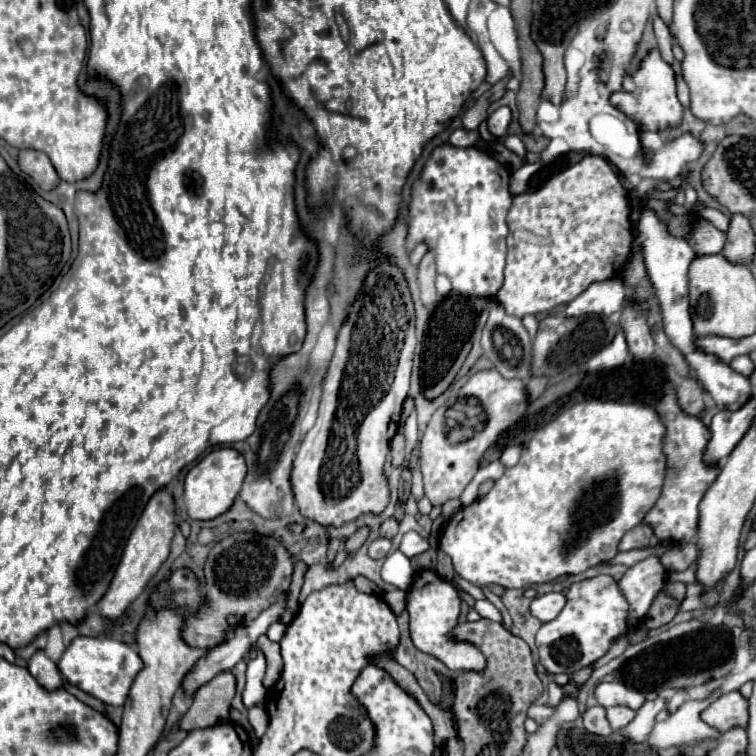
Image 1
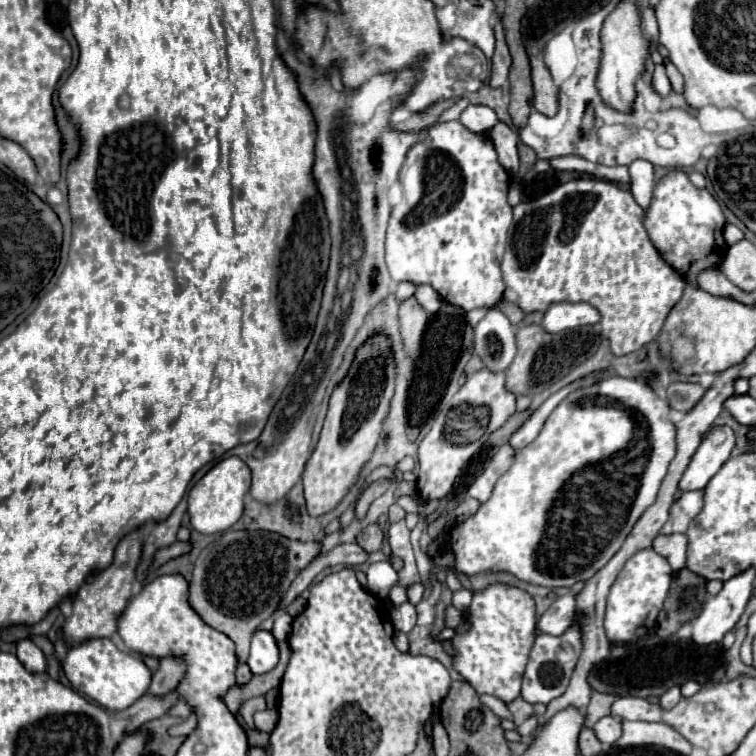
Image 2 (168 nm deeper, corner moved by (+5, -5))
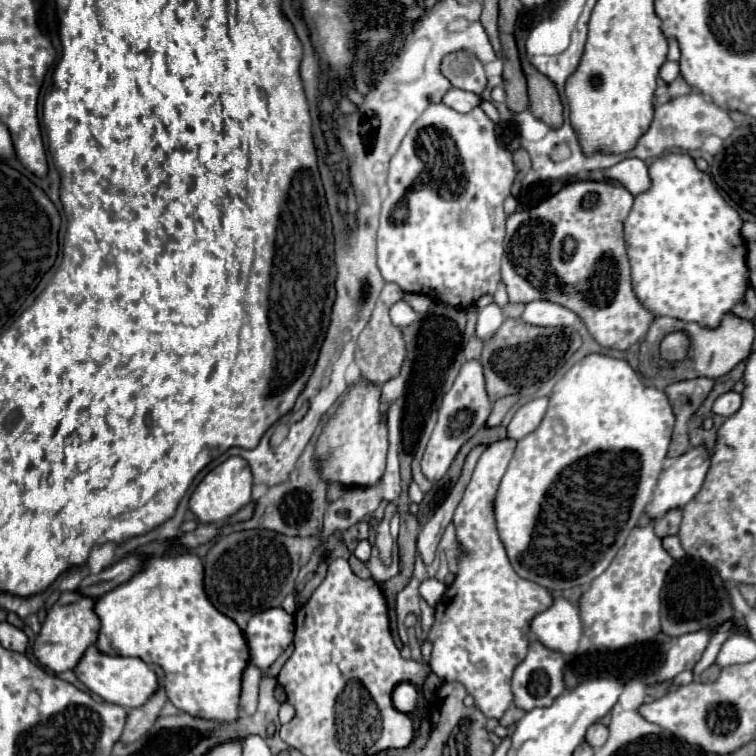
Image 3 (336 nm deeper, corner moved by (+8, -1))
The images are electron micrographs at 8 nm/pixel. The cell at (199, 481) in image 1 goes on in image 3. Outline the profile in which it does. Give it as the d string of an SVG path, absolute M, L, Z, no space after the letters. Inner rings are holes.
M228 457L224 463L220 463L216 469L212 469L200 481L200 485L194 489L194 493L190 497L190 511L204 525L222 523L222 521L234 517L242 507L246 507L250 503L250 491L252 491L252 473L250 473L248 463L242 457Z

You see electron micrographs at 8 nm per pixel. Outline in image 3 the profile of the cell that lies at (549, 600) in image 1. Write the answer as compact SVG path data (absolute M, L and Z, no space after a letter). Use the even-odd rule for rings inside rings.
M556 597L554 603L532 619L530 631L548 649L564 655L576 651L582 639L582 621L578 609L564 597Z

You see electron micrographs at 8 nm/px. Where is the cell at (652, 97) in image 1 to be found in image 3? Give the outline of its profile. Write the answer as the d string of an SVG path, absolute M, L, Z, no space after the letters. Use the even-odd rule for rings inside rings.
M666 61L666 63L660 67L660 79L662 79L664 83L672 83L672 81L678 77L678 73L680 73L678 63Z

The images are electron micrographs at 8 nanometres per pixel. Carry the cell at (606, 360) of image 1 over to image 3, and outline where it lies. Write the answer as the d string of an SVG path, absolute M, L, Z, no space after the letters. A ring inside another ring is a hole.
M540 397L540 399L534 399L534 401L522 405L508 425L508 437L518 441L518 439L526 437L528 433L532 433L544 419L546 407L548 407L548 397Z

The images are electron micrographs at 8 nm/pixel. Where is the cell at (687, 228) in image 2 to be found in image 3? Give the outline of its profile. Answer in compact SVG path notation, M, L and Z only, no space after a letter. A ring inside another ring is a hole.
M690 155L658 157L650 165L652 187L634 197L632 211L624 223L626 247L632 267L632 285L636 297L656 317L668 315L682 321L694 321L702 327L716 327L734 303L744 299L750 271L746 265L746 245L740 237L740 215L724 201L708 173L696 169Z

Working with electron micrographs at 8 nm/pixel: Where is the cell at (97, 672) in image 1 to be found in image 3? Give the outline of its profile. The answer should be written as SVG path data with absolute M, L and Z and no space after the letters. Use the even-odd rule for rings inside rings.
M90 645L86 649L86 655L78 661L78 665L74 667L74 673L94 695L104 699L106 703L114 703L114 705L120 705L126 709L134 709L134 707L144 705L148 701L148 697L158 687L156 673L142 659L116 657L116 655L112 657L108 653L102 653L96 645Z

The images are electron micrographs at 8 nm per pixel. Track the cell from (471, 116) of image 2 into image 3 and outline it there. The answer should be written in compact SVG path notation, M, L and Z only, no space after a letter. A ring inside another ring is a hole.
M450 89L444 99L442 99L448 107L460 111L460 113L468 113L468 109L474 109L480 105L480 97L462 89Z

